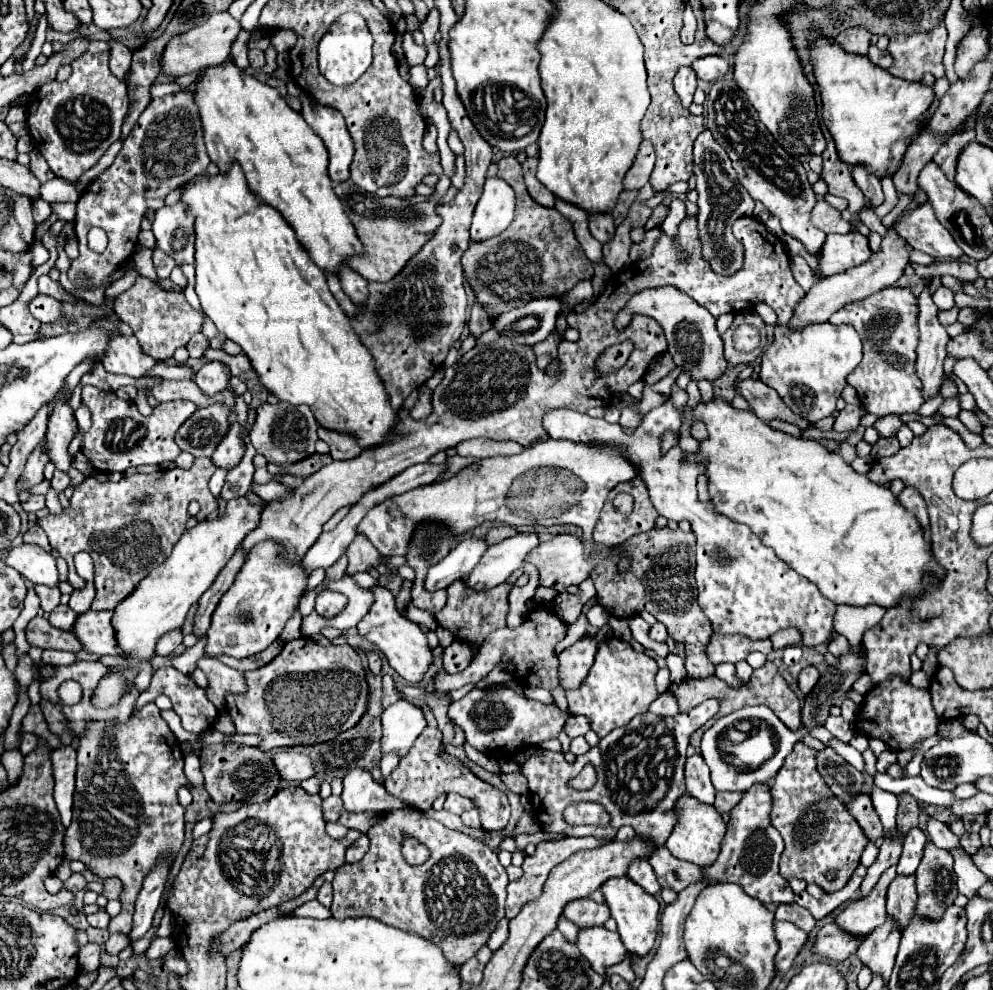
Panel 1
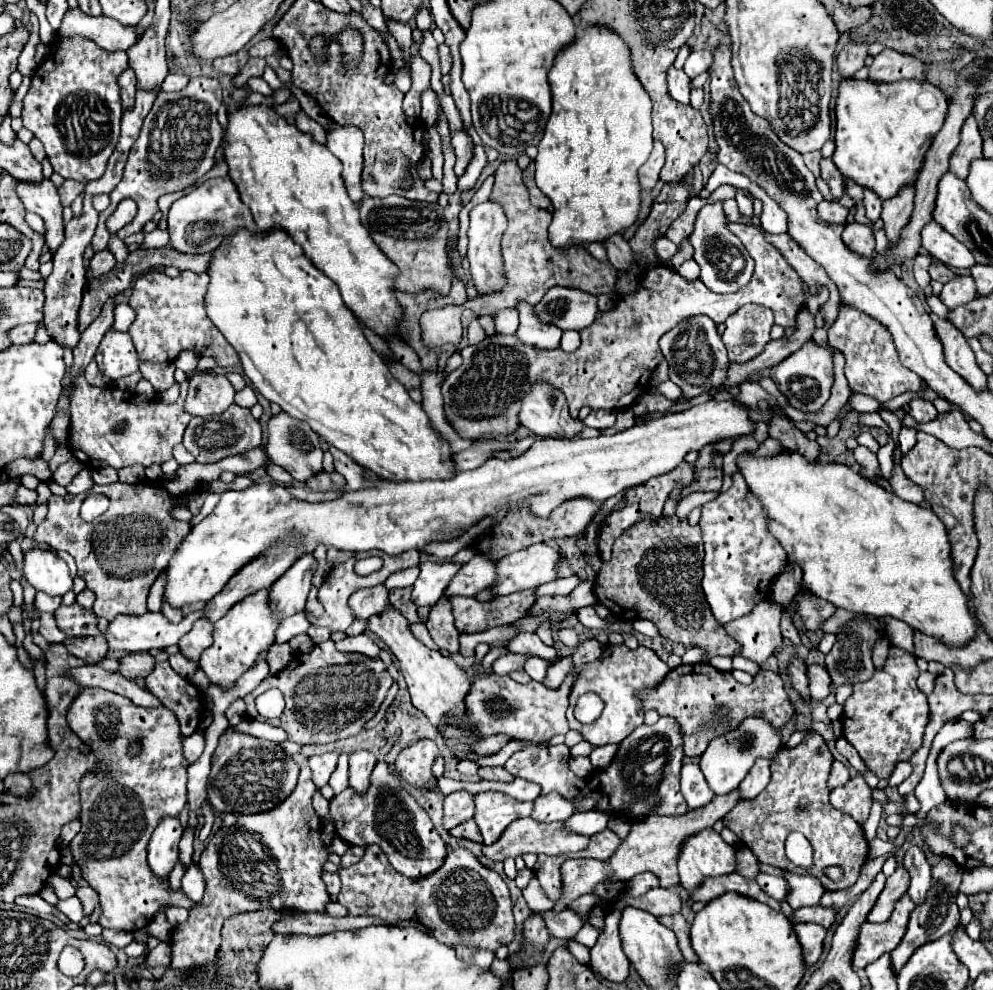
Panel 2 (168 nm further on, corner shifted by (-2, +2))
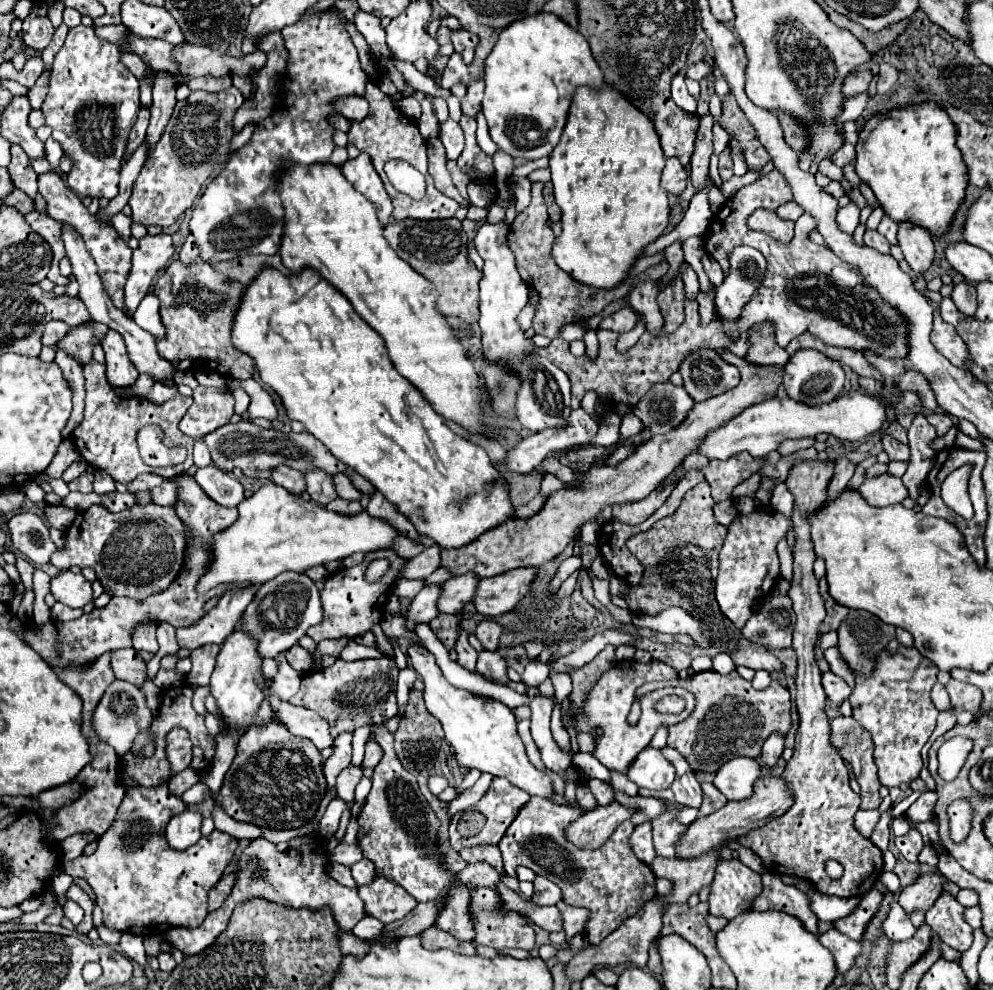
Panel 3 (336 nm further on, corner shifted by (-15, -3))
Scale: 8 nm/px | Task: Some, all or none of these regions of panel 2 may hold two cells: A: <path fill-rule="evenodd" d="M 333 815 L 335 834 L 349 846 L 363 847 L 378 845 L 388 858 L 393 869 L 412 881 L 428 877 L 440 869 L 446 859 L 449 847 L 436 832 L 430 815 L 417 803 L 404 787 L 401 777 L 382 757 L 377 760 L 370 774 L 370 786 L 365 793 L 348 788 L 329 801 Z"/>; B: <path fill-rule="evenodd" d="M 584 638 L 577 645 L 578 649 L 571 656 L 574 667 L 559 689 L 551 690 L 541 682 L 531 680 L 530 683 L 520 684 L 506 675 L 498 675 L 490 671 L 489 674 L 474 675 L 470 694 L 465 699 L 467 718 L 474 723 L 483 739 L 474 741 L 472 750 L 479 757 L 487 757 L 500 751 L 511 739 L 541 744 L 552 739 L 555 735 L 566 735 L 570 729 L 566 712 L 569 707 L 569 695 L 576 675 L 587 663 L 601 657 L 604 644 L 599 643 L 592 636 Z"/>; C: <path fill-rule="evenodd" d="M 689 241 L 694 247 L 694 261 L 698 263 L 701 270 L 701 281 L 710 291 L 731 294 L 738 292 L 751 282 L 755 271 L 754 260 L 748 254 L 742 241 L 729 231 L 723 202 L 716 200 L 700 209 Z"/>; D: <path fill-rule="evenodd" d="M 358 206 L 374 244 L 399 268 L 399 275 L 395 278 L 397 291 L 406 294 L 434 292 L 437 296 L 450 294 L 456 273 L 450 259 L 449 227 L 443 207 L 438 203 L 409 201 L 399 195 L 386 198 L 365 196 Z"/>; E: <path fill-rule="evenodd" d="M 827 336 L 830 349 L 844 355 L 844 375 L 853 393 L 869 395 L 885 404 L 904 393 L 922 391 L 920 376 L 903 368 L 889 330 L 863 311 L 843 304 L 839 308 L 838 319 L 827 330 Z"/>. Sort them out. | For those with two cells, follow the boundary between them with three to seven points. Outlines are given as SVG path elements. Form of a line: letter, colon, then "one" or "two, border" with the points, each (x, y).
A: one
B: two, border (483, 738), (500, 732), (510, 739)
C: one
D: one
E: one

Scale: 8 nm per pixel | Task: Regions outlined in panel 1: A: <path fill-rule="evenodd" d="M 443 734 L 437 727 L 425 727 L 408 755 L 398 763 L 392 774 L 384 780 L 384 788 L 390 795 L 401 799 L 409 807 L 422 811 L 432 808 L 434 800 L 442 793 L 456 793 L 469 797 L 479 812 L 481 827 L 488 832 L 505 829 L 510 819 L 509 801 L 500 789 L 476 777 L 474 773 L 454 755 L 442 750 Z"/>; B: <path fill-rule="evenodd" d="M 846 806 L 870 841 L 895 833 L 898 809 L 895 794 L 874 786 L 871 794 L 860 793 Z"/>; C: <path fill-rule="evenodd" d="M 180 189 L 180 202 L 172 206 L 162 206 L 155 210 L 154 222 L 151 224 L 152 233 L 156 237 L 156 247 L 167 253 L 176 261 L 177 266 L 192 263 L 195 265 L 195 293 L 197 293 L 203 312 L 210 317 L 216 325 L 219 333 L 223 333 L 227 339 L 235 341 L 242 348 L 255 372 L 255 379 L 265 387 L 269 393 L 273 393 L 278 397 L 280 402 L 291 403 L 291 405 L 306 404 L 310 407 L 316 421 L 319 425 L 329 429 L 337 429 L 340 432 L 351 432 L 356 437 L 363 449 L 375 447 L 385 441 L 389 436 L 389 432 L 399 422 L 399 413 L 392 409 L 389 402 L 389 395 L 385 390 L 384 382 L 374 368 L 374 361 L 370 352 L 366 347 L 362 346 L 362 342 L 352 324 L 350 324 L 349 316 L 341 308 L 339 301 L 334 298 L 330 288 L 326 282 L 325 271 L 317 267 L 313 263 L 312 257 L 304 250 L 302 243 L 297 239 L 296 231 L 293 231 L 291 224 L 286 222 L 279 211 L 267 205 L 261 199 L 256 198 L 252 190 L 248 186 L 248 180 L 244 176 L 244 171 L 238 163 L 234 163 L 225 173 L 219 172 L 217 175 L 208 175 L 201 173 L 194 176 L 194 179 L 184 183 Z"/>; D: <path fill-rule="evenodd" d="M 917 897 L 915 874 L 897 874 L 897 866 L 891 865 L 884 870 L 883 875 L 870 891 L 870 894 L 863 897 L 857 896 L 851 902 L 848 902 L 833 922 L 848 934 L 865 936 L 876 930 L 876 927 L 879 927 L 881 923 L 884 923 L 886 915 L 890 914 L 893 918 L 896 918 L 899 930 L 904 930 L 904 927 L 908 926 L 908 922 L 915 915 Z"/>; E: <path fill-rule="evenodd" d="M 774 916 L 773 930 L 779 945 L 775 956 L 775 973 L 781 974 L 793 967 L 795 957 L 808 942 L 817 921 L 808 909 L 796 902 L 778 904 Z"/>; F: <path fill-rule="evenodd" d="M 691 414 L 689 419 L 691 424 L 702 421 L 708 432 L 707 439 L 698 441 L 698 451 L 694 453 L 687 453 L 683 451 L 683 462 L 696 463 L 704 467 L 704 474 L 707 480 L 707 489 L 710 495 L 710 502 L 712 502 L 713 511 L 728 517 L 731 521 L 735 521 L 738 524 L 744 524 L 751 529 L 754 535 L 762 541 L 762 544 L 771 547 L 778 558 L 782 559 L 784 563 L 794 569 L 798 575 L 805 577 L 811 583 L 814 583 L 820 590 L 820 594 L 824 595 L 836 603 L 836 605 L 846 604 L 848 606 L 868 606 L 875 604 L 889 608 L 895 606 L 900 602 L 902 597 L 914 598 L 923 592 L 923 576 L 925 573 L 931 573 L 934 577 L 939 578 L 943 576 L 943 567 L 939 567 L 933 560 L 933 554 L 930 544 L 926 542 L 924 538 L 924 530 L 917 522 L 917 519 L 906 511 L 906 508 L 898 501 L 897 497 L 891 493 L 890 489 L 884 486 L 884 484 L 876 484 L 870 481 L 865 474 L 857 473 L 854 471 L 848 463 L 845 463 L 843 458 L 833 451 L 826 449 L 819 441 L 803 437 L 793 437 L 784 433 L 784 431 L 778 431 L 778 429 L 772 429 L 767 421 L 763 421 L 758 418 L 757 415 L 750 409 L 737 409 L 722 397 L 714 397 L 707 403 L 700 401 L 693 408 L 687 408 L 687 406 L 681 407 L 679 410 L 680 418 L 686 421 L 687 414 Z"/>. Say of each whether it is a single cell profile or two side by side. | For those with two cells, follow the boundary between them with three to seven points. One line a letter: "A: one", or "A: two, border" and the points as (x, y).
A: one
B: two, border (870, 794), (869, 797), (873, 808), (880, 819), (883, 835)
C: two, border (180, 202), (184, 204), (186, 211), (193, 221), (194, 263)
D: two, border (896, 873), (886, 889), (887, 913)
E: two, border (775, 920), (791, 922), (809, 933)
F: one

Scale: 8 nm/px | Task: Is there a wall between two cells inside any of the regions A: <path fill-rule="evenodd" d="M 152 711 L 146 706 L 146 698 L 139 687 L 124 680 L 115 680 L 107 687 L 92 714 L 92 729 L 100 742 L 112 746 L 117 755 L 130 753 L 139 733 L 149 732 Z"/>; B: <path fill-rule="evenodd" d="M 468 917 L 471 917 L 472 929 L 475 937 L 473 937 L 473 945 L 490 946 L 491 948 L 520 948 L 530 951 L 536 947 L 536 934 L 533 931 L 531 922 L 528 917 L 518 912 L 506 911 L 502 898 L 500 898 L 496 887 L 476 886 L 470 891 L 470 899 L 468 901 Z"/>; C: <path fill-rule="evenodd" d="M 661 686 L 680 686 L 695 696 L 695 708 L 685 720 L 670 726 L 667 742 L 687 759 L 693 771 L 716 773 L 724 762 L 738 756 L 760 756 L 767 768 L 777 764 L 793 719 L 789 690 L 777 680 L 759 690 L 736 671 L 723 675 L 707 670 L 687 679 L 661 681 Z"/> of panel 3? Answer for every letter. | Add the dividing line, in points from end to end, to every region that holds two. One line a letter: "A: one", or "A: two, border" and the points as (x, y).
A: one
B: one
C: two, border (784, 737), (780, 733), (773, 733), (762, 744), (760, 755)

